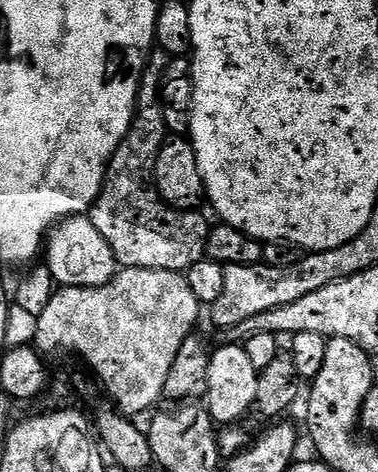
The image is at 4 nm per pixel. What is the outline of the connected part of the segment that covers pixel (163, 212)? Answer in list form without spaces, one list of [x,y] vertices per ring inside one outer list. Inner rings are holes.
[[[151,51],[138,90],[134,123],[112,157],[102,191],[90,208],[88,218],[94,222],[96,229],[100,229],[104,241],[112,245],[114,256],[123,268],[143,267],[186,273],[192,265],[196,265],[196,261],[206,258],[211,224],[206,223],[205,217],[198,211],[175,211],[162,200],[154,186],[156,157],[168,138],[162,98],[162,77],[166,73],[167,62],[165,51]]]

